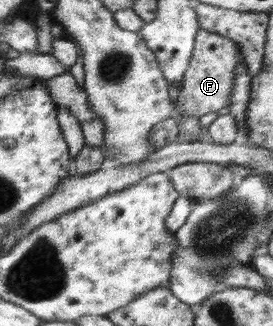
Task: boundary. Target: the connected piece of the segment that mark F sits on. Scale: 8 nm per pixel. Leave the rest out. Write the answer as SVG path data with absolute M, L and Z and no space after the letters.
M198 30L195 37L192 59L184 73L182 89L174 105L174 115L184 114L190 118L200 118L208 113L224 112L230 106L232 88L234 88L234 72L236 72L237 46L231 39L223 35Z

